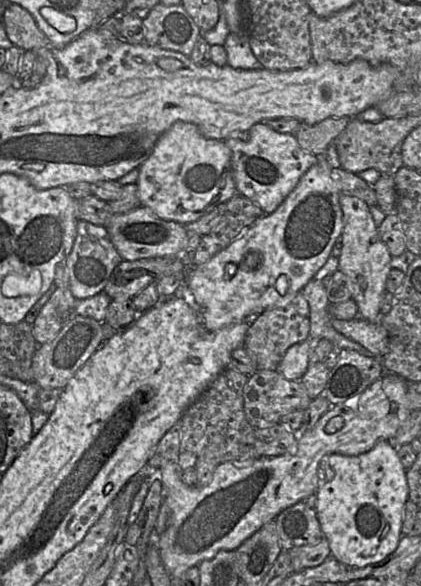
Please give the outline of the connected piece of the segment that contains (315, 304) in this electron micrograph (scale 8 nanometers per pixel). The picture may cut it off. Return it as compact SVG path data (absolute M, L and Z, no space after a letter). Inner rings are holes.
M330 255L323 267L301 290L308 302L310 311L309 340L318 341L320 339L327 339L333 343L334 348L354 350L360 354L372 356L362 345L345 337L331 325L333 318L329 312L331 304L323 286L323 278L327 275L333 275L338 268L339 259Z

